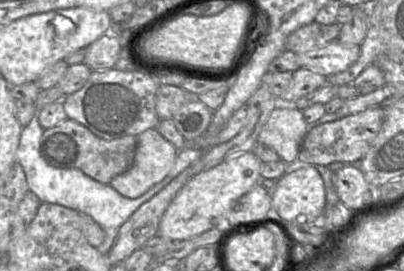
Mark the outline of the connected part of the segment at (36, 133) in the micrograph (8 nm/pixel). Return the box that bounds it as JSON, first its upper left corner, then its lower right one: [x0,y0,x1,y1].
[16,114,204,255]

